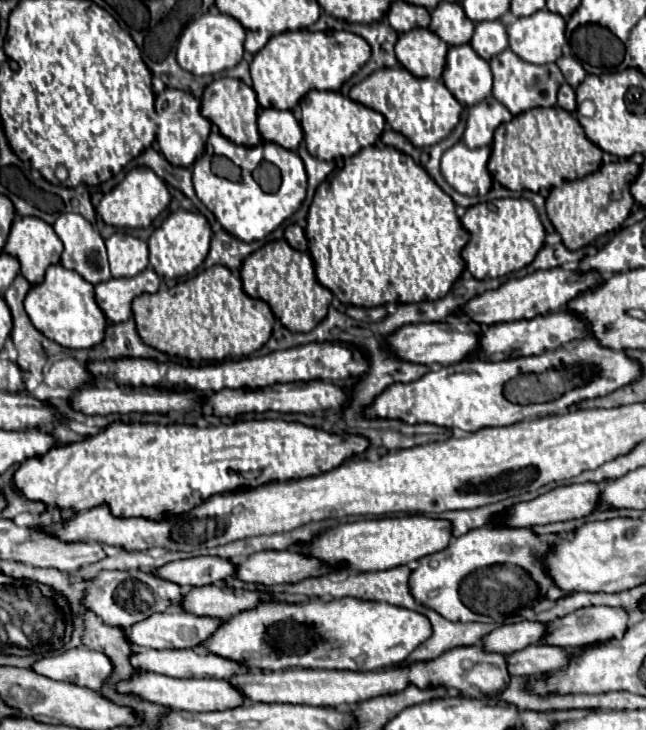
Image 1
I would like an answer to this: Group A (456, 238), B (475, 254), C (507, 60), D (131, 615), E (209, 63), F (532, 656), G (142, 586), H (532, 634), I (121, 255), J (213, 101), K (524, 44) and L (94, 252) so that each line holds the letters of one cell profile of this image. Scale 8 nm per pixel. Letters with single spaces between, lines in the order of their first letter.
A
B
C
D G
E
F
H
I
J
K
L

